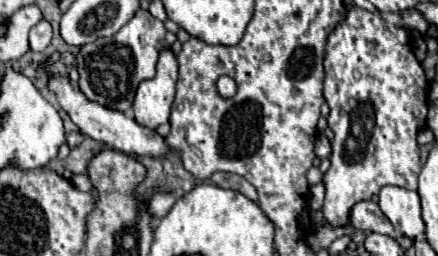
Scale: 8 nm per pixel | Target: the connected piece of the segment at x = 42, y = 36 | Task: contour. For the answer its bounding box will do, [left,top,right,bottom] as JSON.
[28,20,52,52]

